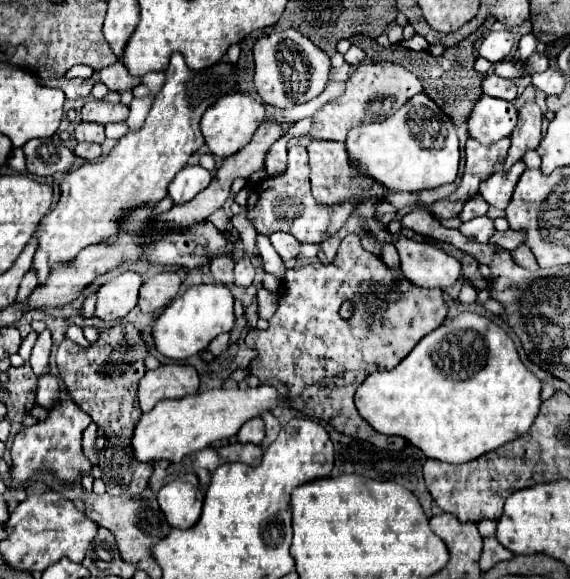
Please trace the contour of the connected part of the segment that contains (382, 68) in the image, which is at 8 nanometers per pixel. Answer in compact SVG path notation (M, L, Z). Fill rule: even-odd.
M386 61L360 65L346 79L344 93L338 99L320 107L312 115L312 127L306 133L306 137L326 139L326 141L346 141L346 133L352 127L370 121L374 115L378 115L378 119L390 117L398 107L402 107L408 99L412 99L420 91L422 91L420 79L414 73L410 73L408 69L404 69L402 65L394 65L394 63L386 63ZM374 101L378 101L378 107L372 107Z

